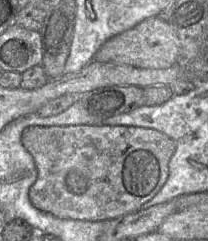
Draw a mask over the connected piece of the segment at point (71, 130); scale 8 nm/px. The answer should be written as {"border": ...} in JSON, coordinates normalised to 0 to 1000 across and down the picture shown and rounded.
{"border":[[[572,519],[144,523],[101,568],[154,643],[178,743],[139,780],[154,851],[279,905],[524,917],[649,884],[784,776],[813,730],[813,672],[846,585],[740,535]]]}

